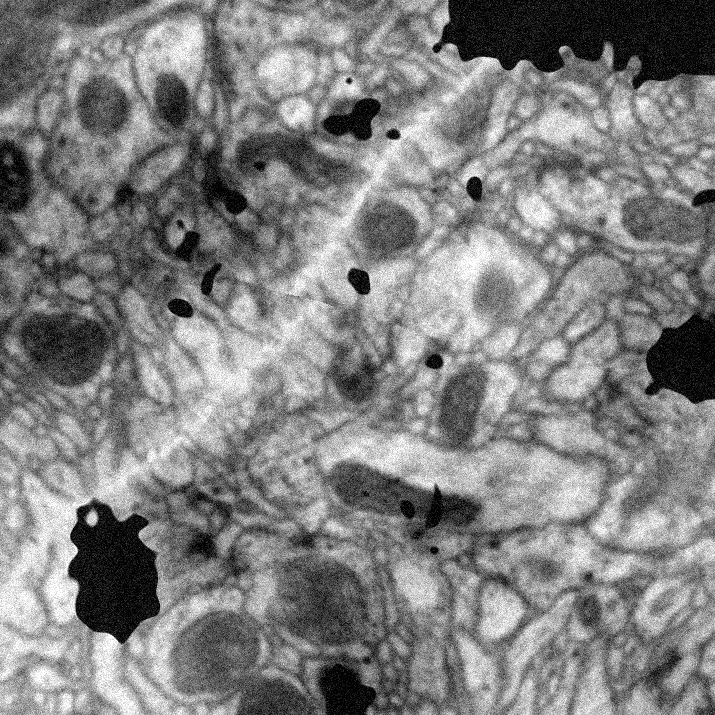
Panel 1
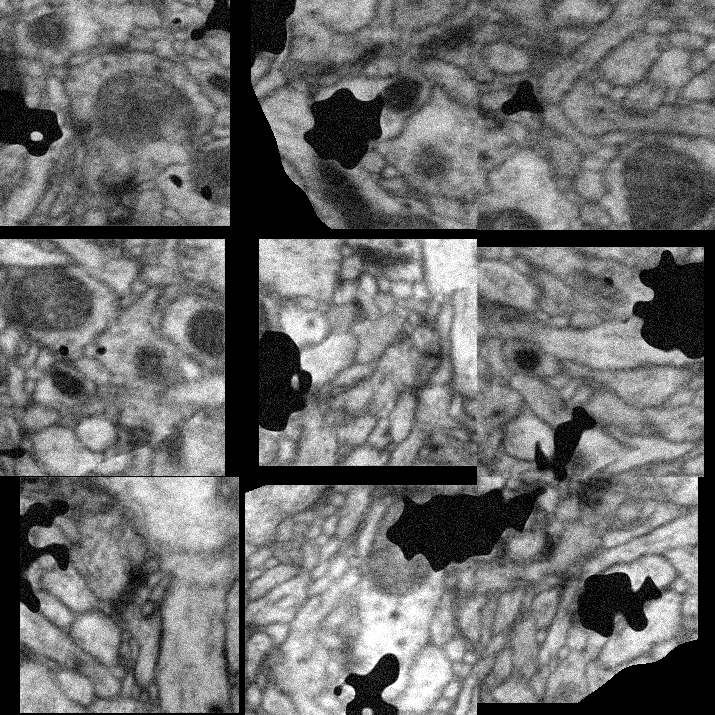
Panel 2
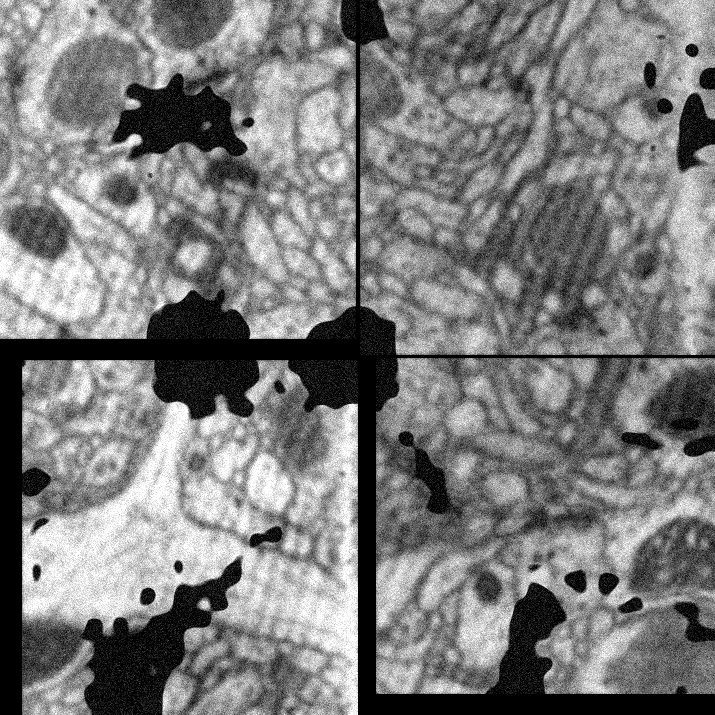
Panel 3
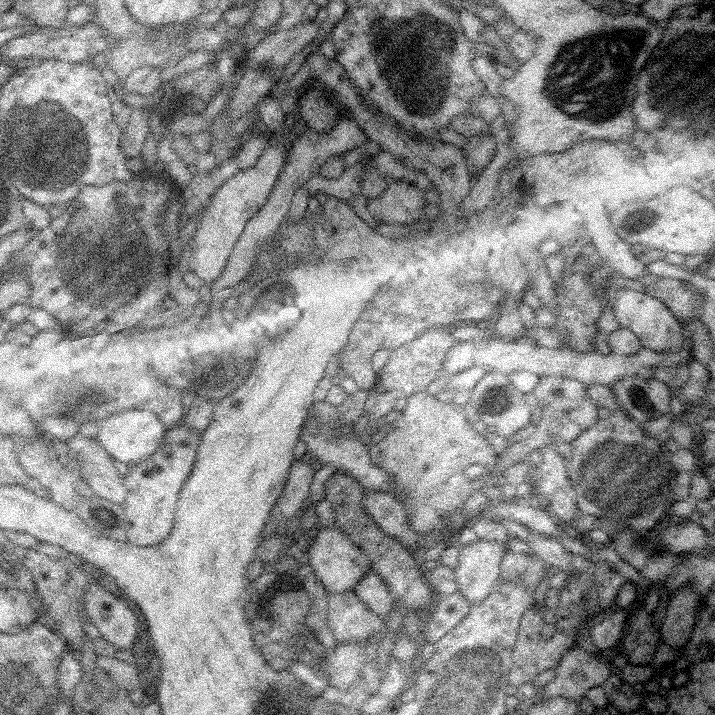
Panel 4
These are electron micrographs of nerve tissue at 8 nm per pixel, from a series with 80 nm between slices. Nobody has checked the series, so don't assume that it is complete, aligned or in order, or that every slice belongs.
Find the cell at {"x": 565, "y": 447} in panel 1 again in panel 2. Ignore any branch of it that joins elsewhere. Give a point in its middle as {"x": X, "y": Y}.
{"x": 147, "y": 630}

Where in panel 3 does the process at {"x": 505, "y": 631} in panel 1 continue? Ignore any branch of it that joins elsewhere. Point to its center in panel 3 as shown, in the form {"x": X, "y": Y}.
{"x": 267, "y": 483}

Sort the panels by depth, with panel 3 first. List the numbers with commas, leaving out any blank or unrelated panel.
3, 4, 2, 1

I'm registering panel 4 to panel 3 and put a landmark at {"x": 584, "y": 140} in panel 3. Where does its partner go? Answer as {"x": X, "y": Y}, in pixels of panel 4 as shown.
{"x": 525, "y": 467}

